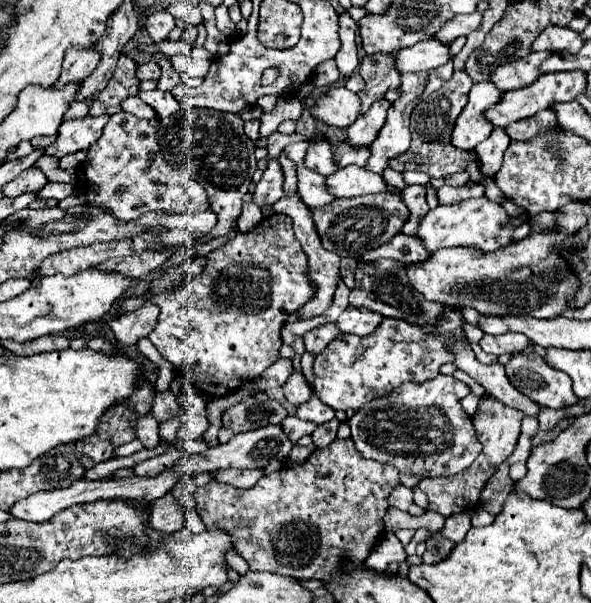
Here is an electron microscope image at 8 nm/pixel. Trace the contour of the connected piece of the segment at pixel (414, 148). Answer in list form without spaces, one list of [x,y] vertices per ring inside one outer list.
[[[465,69],[455,71],[453,77],[439,87],[437,91],[433,91],[431,95],[427,95],[423,101],[417,103],[415,113],[411,113],[411,147],[407,149],[407,153],[403,153],[403,157],[399,157],[399,163],[391,163],[391,167],[399,173],[405,171],[423,171],[433,179],[451,175],[451,173],[461,173],[465,171],[469,161],[477,161],[473,151],[463,151],[463,149],[451,149],[451,145],[447,145],[447,141],[451,139],[451,129],[455,127],[455,119],[459,117],[459,113],[463,111],[465,103],[467,103],[467,93],[471,91],[473,81],[471,77],[465,73]]]

